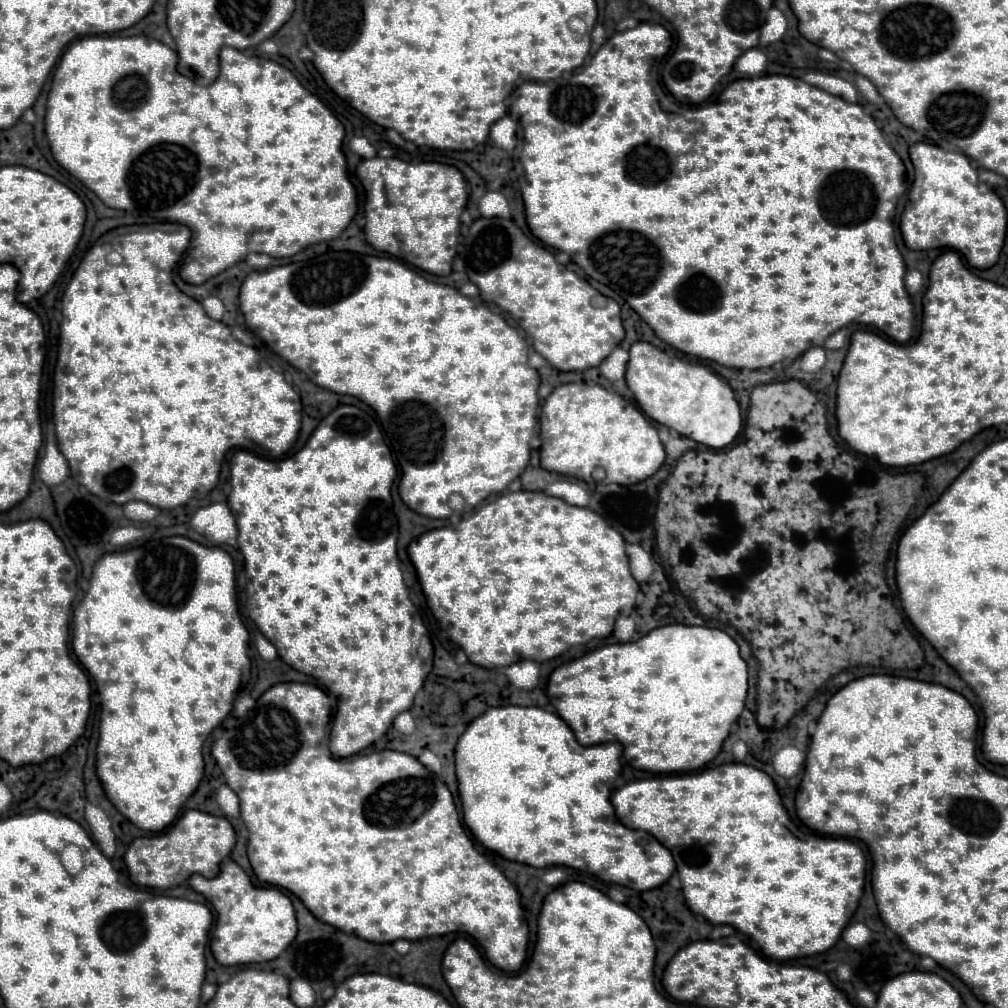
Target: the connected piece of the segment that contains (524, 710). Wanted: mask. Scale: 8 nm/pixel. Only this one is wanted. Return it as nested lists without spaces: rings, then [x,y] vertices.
[[[516,705],[492,707],[490,711],[482,713],[478,719],[474,719],[474,723],[470,723],[470,727],[466,727],[466,731],[460,735],[460,739],[456,743],[456,751],[454,751],[456,779],[458,779],[458,793],[460,793],[460,799],[462,799],[464,823],[470,829],[470,833],[476,837],[476,841],[480,841],[486,849],[502,855],[508,861],[524,863],[524,865],[530,865],[530,867],[550,867],[550,865],[572,867],[572,869],[596,875],[604,881],[618,883],[618,885],[624,885],[624,887],[630,887],[630,889],[636,889],[636,891],[648,891],[648,889],[660,887],[662,883],[668,881],[668,877],[676,869],[670,851],[664,845],[660,845],[650,833],[628,829],[614,817],[614,807],[610,803],[610,791],[612,791],[612,781],[620,773],[620,755],[622,755],[622,745],[620,743],[600,743],[600,745],[594,745],[594,747],[580,747],[572,729],[556,713],[544,711],[540,707],[516,707]]]

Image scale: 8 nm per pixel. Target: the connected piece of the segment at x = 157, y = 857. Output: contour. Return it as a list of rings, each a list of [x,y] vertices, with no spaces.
[[[196,809],[186,811],[170,829],[152,837],[138,837],[124,853],[130,881],[140,887],[168,889],[186,881],[192,873],[214,877],[220,861],[232,851],[236,835],[226,817],[214,817]]]

